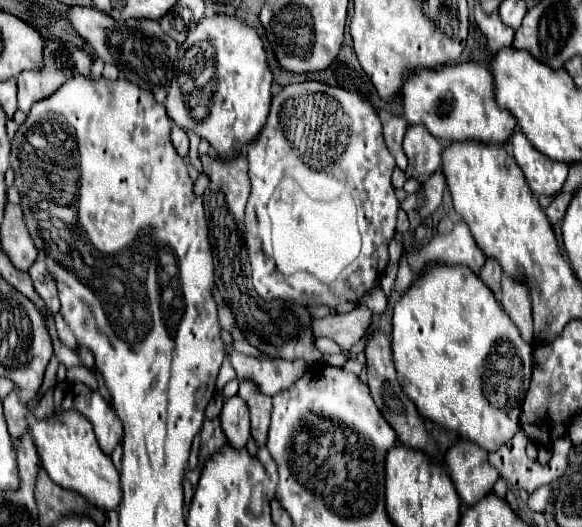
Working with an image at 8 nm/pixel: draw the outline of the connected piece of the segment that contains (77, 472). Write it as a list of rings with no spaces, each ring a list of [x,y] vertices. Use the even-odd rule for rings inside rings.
[[[65,411],[55,413],[45,421],[37,421],[33,415],[27,419],[43,469],[57,485],[79,493],[101,511],[111,511],[119,505],[119,471],[111,463],[111,457],[99,449],[91,423],[85,417],[75,411]]]

